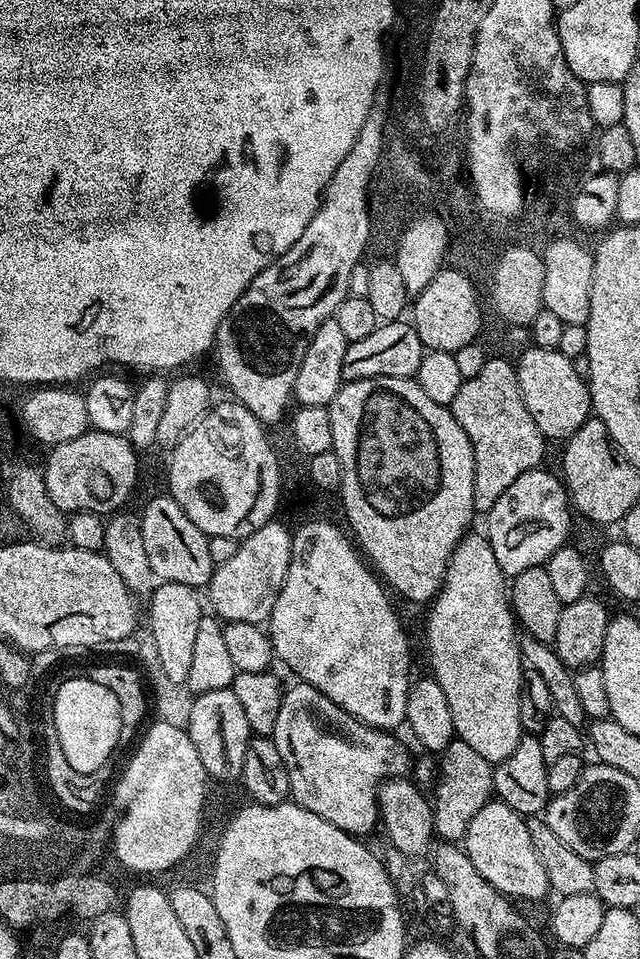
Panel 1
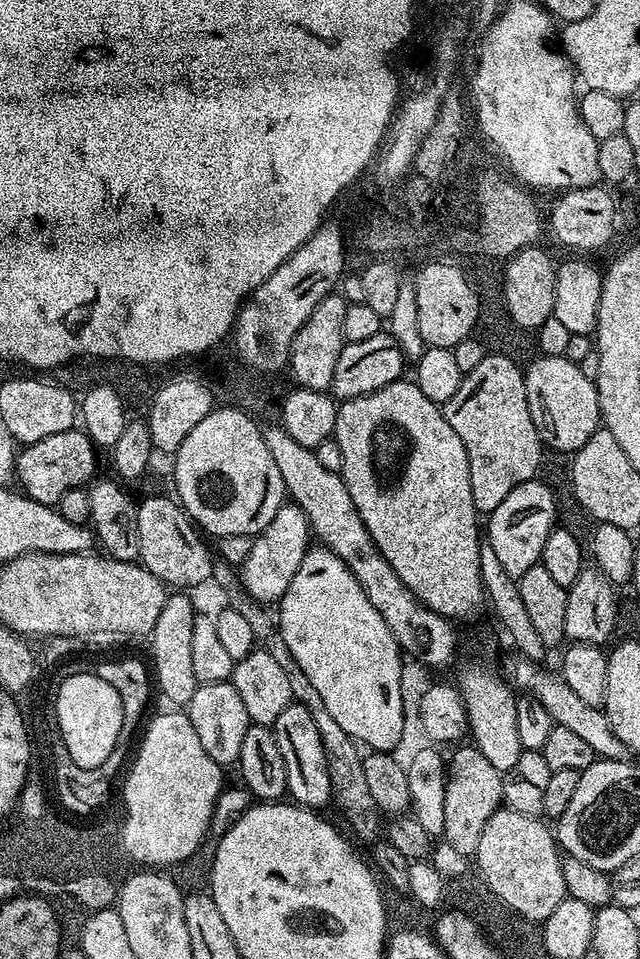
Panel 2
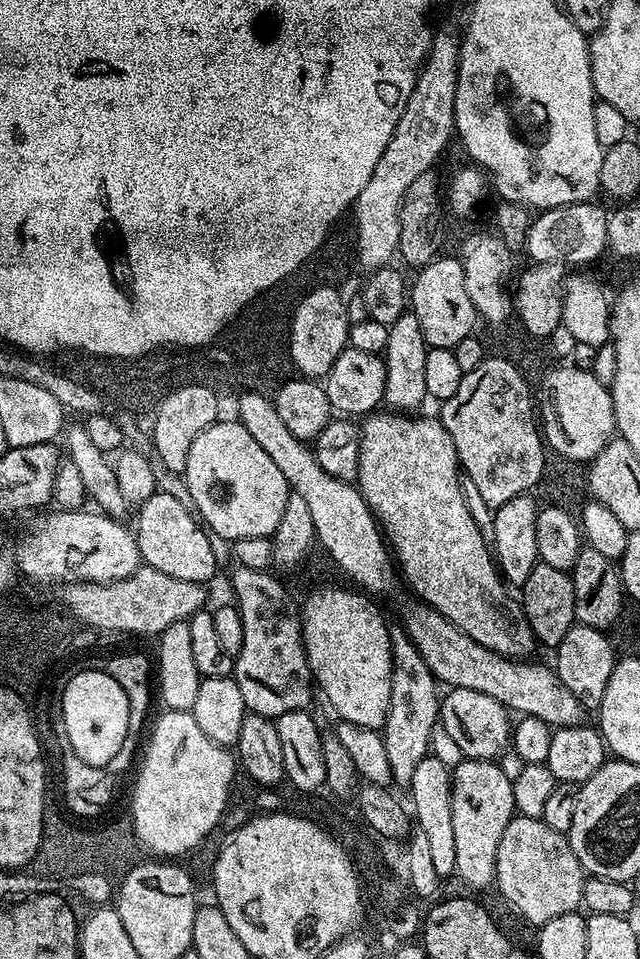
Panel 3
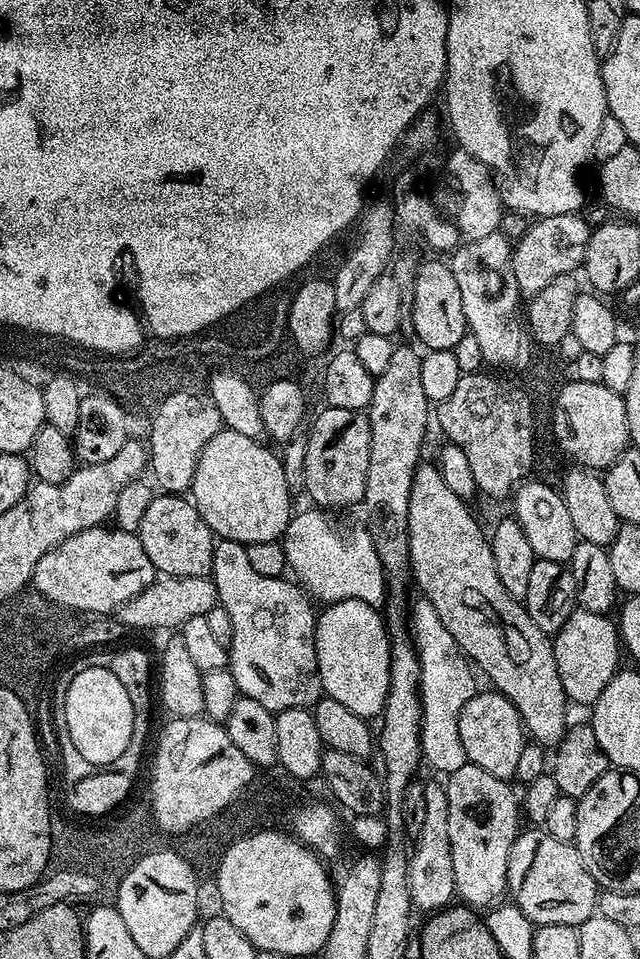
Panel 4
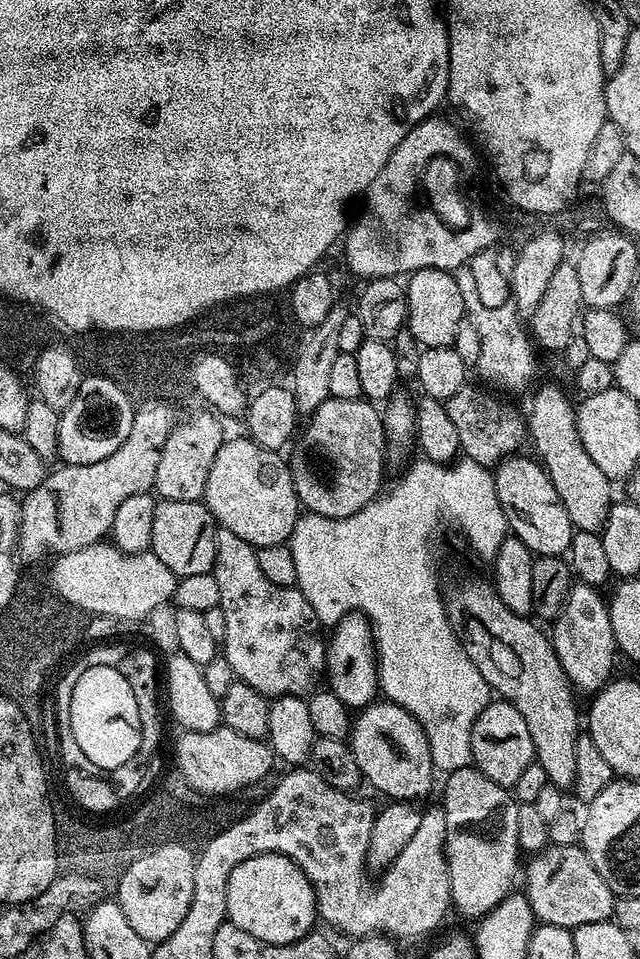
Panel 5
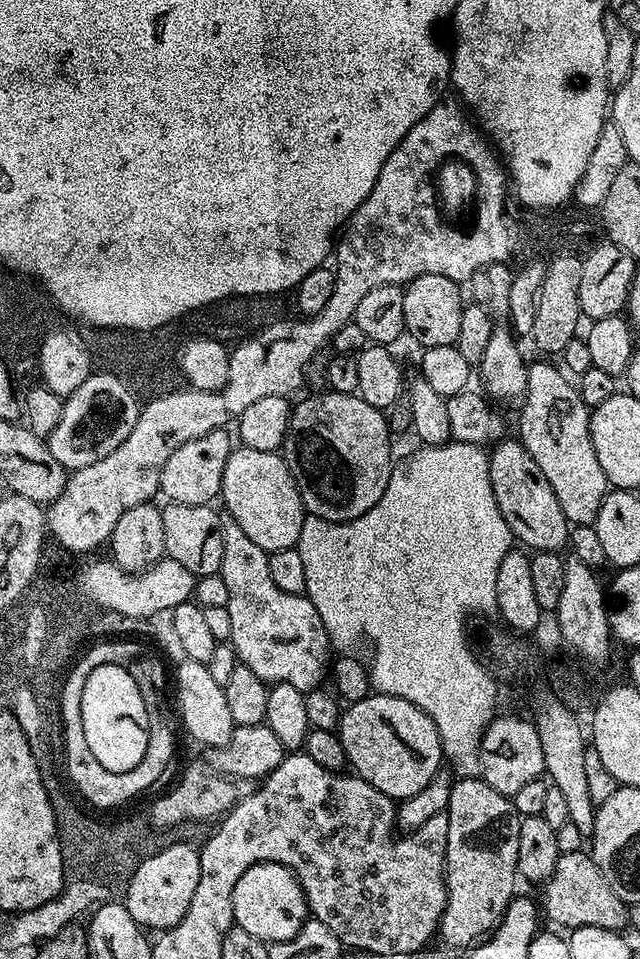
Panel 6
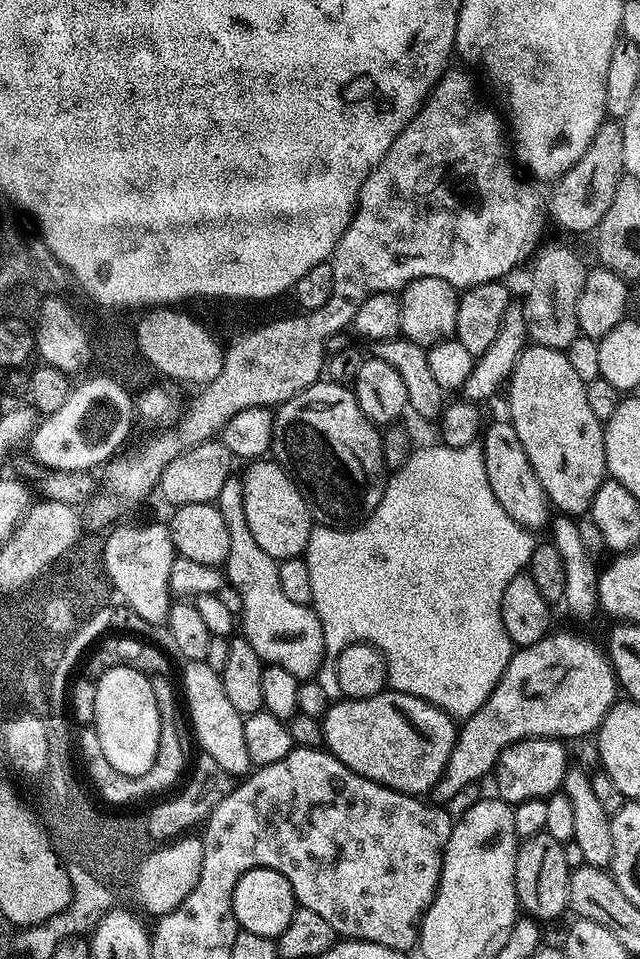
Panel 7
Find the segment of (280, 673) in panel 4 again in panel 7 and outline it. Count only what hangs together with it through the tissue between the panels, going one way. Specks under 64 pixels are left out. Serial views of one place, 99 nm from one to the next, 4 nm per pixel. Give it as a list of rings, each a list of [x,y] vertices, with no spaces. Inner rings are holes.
[[[239,475],[229,476],[226,486],[222,486],[222,494],[218,494],[214,502],[230,533],[226,580],[234,590],[238,590],[238,594],[242,594],[242,610],[238,613],[239,627],[246,642],[254,646],[254,654],[258,654],[265,665],[282,666],[282,670],[290,670],[290,674],[294,674],[301,682],[313,679],[326,663],[322,622],[311,606],[290,602],[290,598],[286,598],[278,582],[278,561],[266,554],[266,550],[262,550],[258,542],[254,542],[254,533],[246,523],[246,512],[242,506],[242,484]]]

